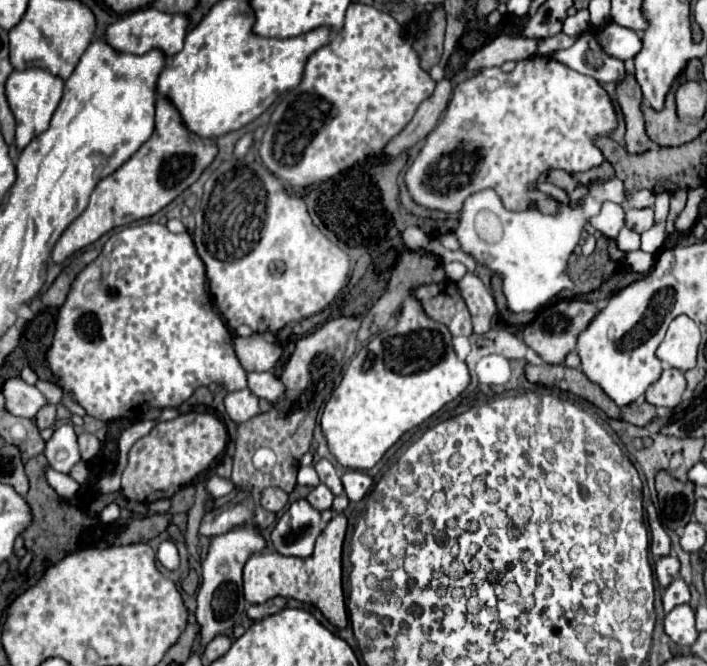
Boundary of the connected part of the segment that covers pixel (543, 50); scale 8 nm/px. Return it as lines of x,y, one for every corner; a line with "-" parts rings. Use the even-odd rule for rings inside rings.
559,32
559,34
555,34
555,36
547,38
547,40
541,40
541,46
537,48
537,54
549,56
551,52
557,52
557,50
561,50
561,48
573,46
575,40
577,40
577,36
567,36
567,34
563,34
563,32

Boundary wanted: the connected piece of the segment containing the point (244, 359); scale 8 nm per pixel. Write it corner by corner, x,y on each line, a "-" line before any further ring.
251,334
249,338
235,338
235,354
247,372
267,372
273,370
283,348
279,344
265,342
259,334

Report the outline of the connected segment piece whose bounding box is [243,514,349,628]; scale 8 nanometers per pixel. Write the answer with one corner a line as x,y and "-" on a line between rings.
335,514
333,520
325,526
321,536
315,542
315,552
309,558
281,558
277,552
257,552
253,554
243,568
243,594
249,604
265,604
275,596
295,598
317,606
323,616
337,628
347,626
347,608
341,584
341,554
343,540
347,532
347,518

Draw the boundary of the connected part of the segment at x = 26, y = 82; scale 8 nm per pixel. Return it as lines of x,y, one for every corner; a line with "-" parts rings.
29,68
29,70
13,70
11,76
7,78
5,84
5,94
7,94
7,102
9,108
17,120
17,130
15,130
15,146
19,150
23,150
35,136
39,136
41,132
45,132
49,128
51,116
63,96
63,80
53,76
47,70
41,68

